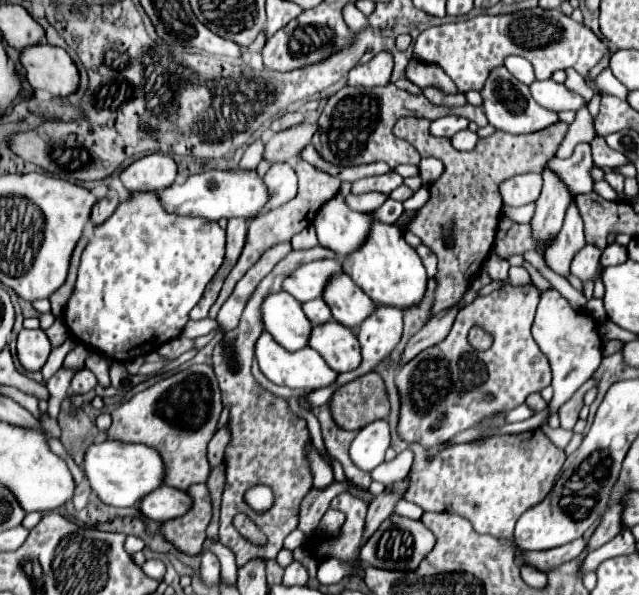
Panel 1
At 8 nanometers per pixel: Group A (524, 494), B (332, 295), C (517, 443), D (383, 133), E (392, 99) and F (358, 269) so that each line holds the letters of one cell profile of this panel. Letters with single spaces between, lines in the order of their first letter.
A C
B
D E
F

